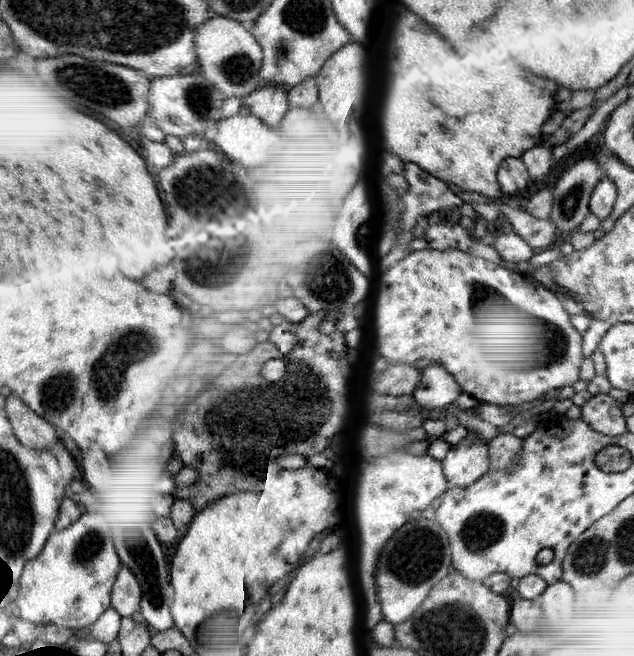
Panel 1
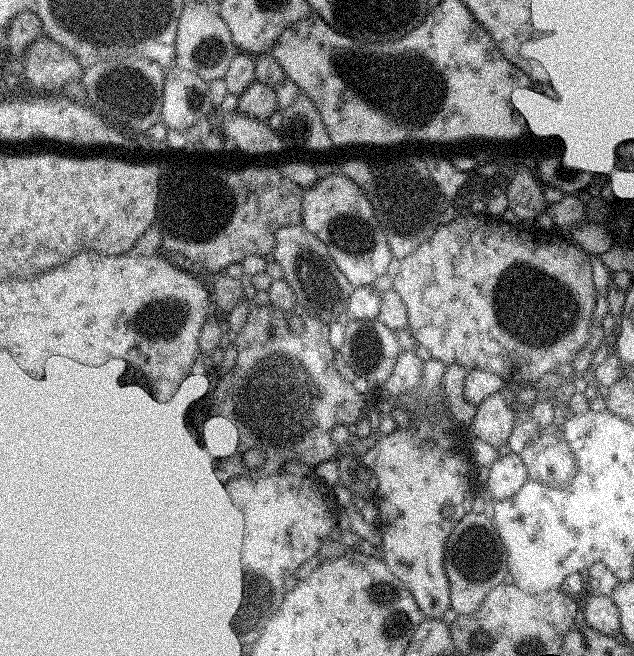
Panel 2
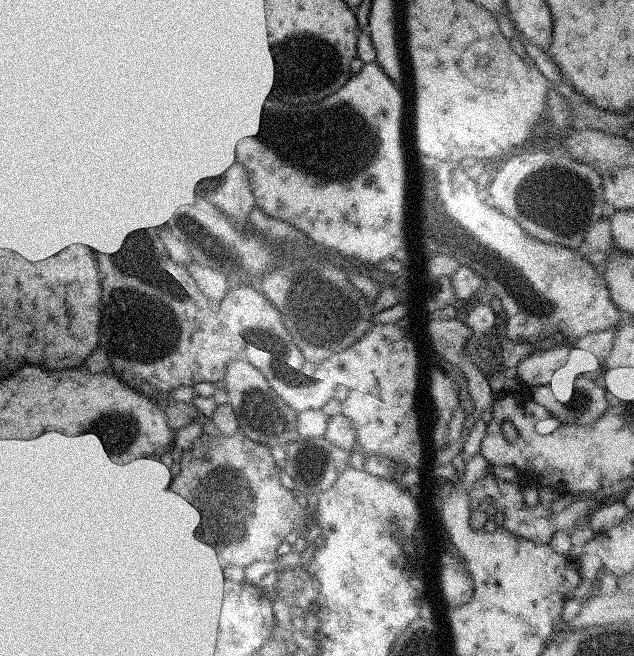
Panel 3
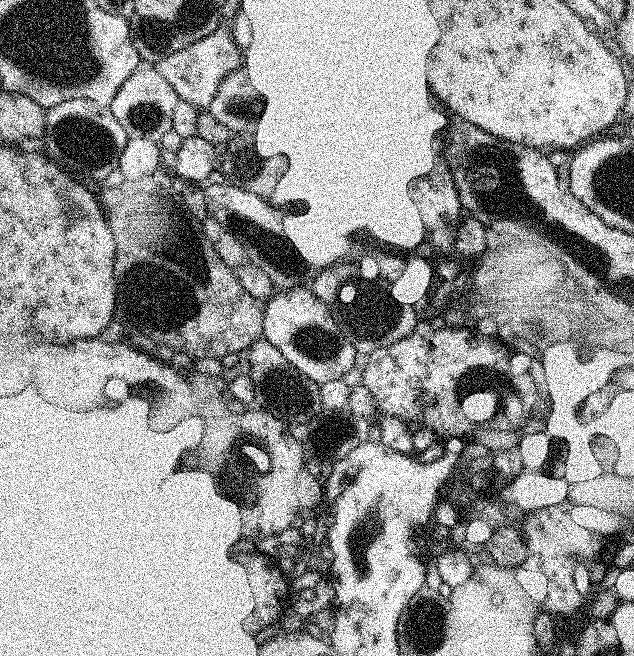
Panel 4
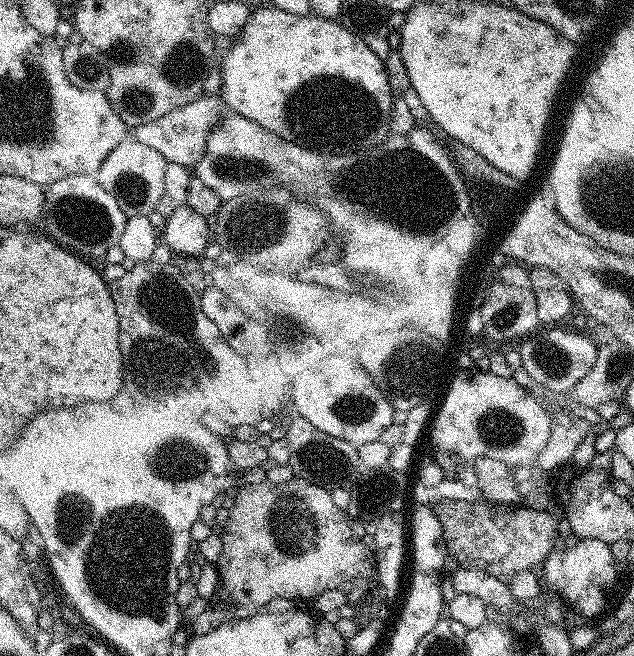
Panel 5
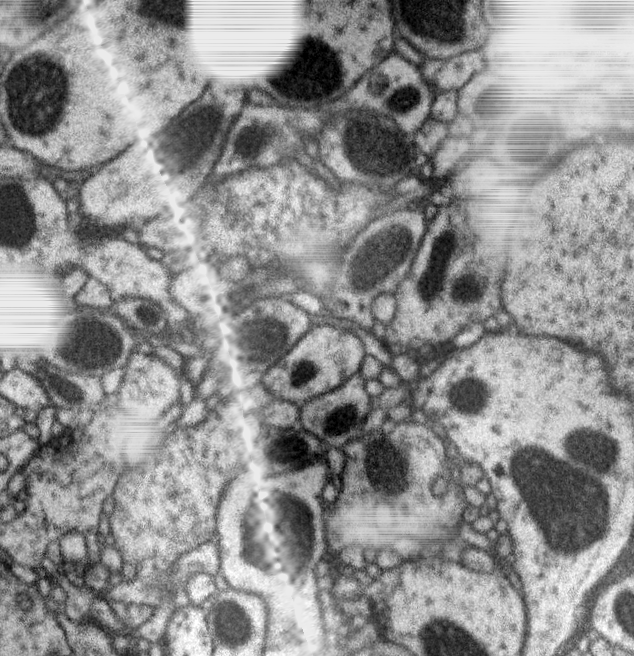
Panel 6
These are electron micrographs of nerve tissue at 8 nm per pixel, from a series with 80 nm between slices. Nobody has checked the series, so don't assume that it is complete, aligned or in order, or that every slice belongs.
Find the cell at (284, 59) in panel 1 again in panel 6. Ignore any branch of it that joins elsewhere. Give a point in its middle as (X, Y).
(444, 76)

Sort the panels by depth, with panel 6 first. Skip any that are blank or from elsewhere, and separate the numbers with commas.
6, 5, 4, 3, 2, 1

